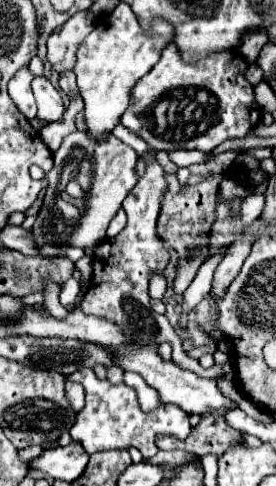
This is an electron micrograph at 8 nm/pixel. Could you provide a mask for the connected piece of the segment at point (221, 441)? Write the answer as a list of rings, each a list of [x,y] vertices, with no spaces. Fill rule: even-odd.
[[[206,414],[198,426],[192,428],[186,440],[174,436],[158,436],[156,446],[160,450],[186,450],[196,456],[216,454],[218,458],[232,446],[240,446],[244,432],[234,430],[224,414]]]

